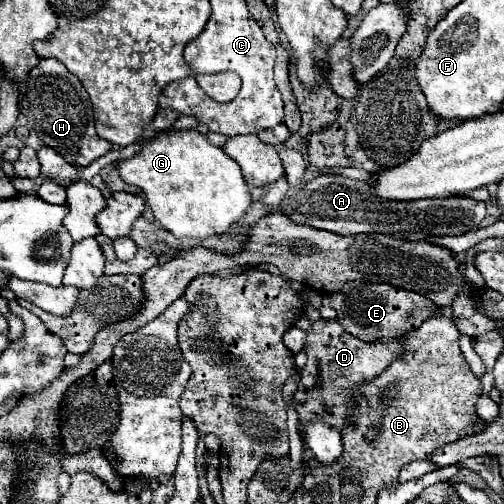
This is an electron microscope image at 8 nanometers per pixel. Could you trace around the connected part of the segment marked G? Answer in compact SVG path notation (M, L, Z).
M170 128L166 132L158 132L142 144L138 154L118 164L118 174L126 184L134 184L146 194L146 202L150 204L154 218L176 238L208 238L212 234L226 234L252 204L240 166L224 154L222 148L212 146L210 140L198 130Z

